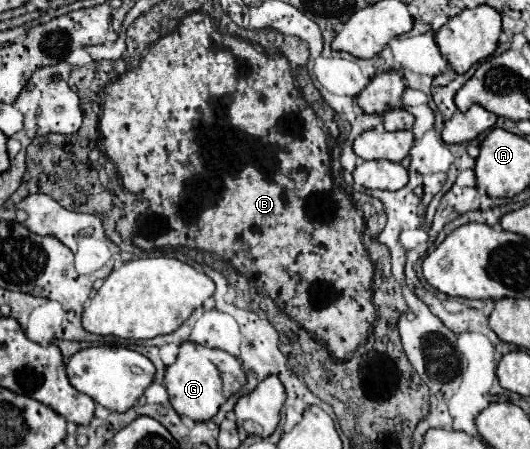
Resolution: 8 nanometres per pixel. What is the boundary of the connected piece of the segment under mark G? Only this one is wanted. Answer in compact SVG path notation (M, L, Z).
M186 341L180 345L176 363L166 369L164 385L170 395L170 405L178 415L186 415L192 421L210 421L220 405L246 385L246 373L238 357L222 349L210 349Z

